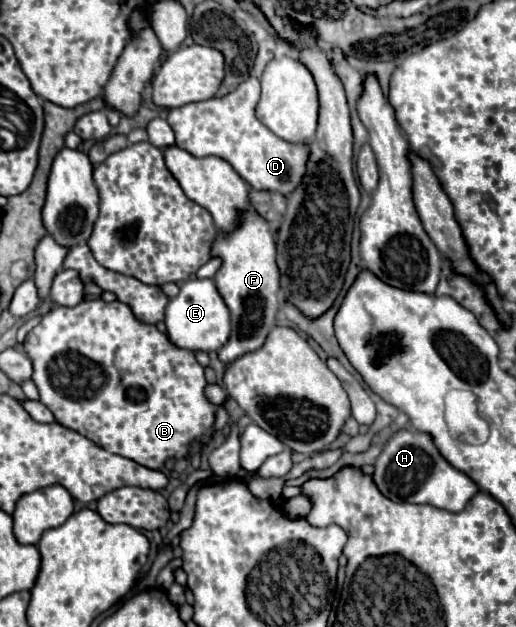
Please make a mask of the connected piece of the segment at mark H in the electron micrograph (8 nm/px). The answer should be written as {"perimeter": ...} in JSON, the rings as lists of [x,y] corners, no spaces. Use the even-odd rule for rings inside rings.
{"perimeter":[[[400,429],[396,431],[390,441],[386,443],[384,451],[380,453],[382,459],[376,459],[374,483],[378,489],[390,497],[392,501],[408,501],[408,503],[428,503],[438,509],[446,511],[462,511],[472,495],[478,493],[478,485],[462,471],[454,469],[434,447],[432,437],[420,431]],[[420,473],[426,473],[424,481],[420,483]]]}

